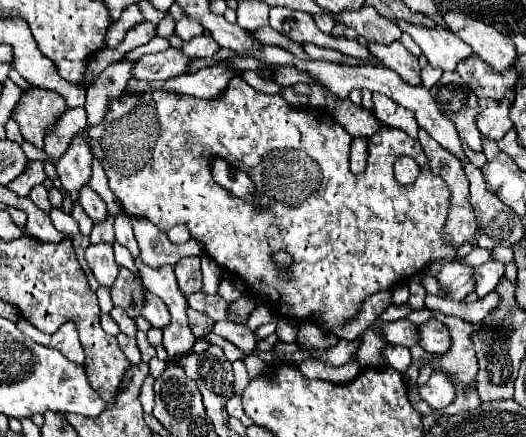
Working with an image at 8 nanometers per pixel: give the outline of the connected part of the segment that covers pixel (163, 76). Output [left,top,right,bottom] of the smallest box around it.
[134,47,192,81]

